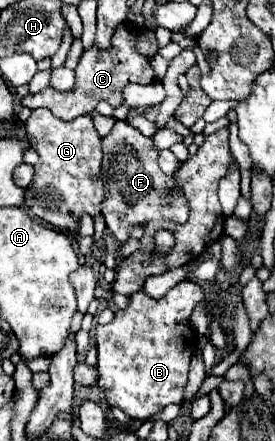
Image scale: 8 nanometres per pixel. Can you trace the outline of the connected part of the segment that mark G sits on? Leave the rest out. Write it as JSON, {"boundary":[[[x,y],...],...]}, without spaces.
{"boundary":[[[38,108],[26,120],[26,130],[34,138],[34,150],[40,154],[40,160],[34,166],[36,172],[32,186],[26,188],[24,208],[32,212],[32,204],[40,204],[38,216],[58,230],[76,228],[76,220],[82,212],[96,216],[100,212],[104,194],[104,182],[100,180],[102,146],[100,136],[90,122],[90,116],[84,114],[72,122],[64,122],[58,120],[48,109]]]}

